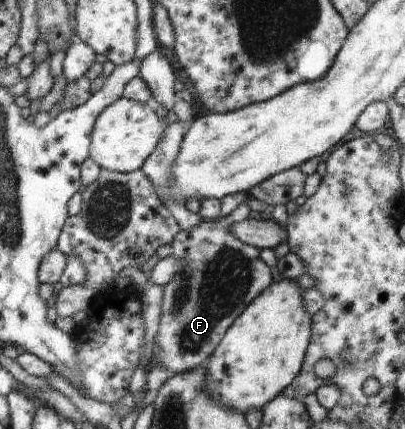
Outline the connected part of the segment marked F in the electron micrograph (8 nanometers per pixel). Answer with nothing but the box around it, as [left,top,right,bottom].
[156,205,273,377]

